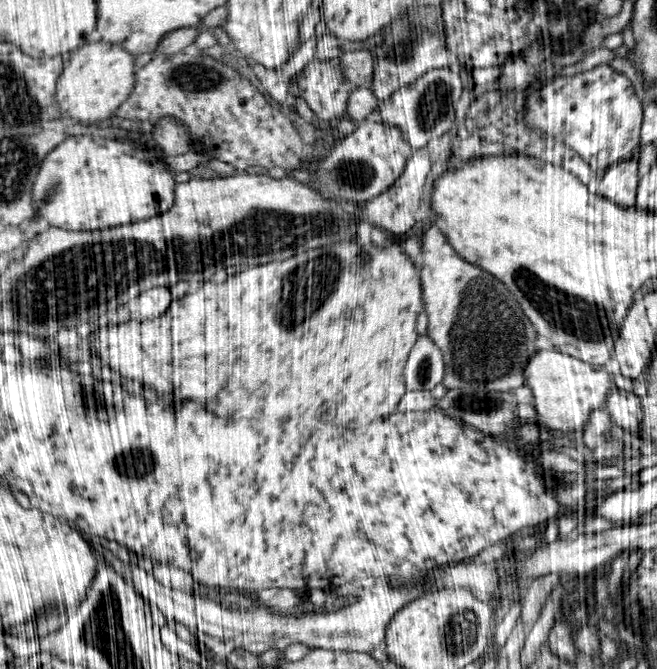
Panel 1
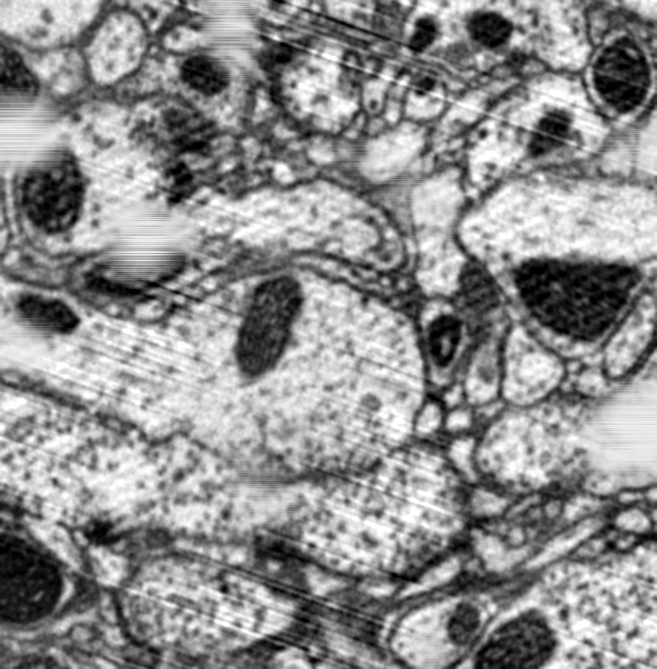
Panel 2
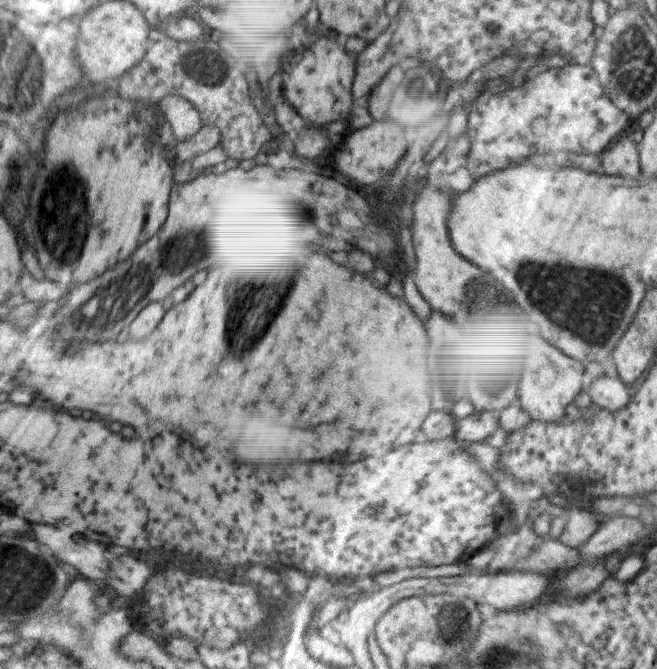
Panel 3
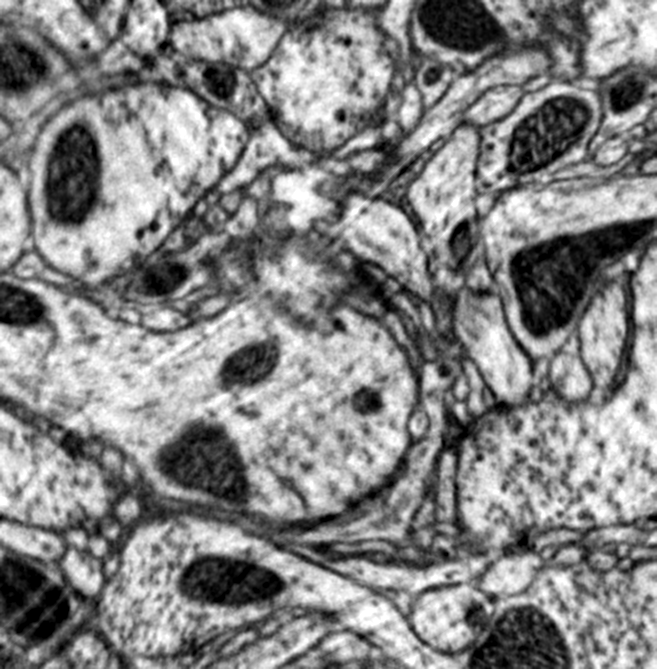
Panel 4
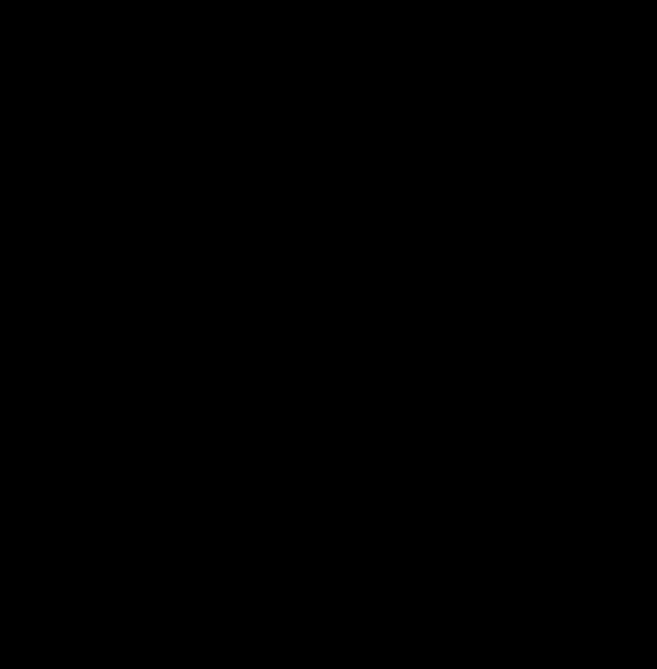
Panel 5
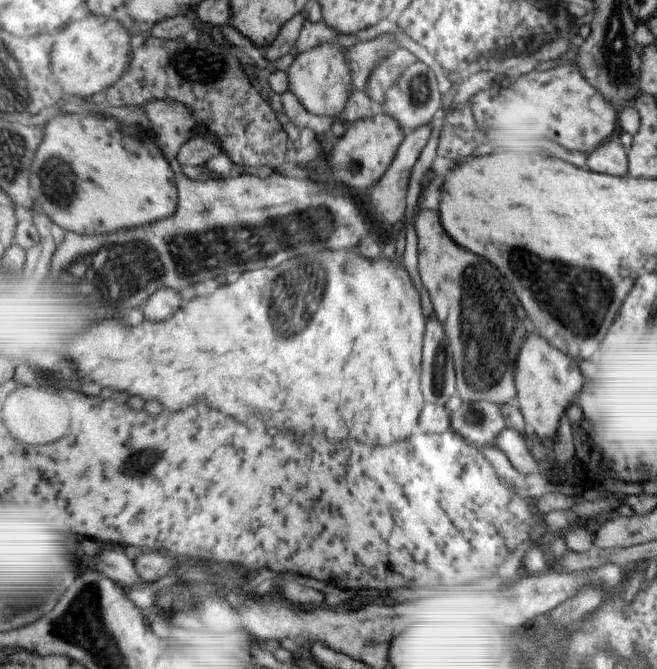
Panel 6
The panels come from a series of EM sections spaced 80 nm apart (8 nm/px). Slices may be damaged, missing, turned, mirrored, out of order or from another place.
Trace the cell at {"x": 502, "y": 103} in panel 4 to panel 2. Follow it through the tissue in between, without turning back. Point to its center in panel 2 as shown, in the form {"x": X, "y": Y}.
{"x": 463, "y": 114}

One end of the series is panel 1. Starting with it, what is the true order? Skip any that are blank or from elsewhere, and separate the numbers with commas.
1, 6, 3, 2, 4

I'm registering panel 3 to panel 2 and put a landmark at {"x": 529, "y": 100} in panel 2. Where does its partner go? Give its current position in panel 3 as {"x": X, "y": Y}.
{"x": 530, "y": 98}

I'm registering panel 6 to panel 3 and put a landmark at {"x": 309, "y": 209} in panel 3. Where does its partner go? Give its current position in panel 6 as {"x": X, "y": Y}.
{"x": 326, "y": 219}

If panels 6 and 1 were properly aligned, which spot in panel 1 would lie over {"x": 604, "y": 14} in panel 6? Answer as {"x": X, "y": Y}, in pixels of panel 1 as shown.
{"x": 643, "y": 17}

